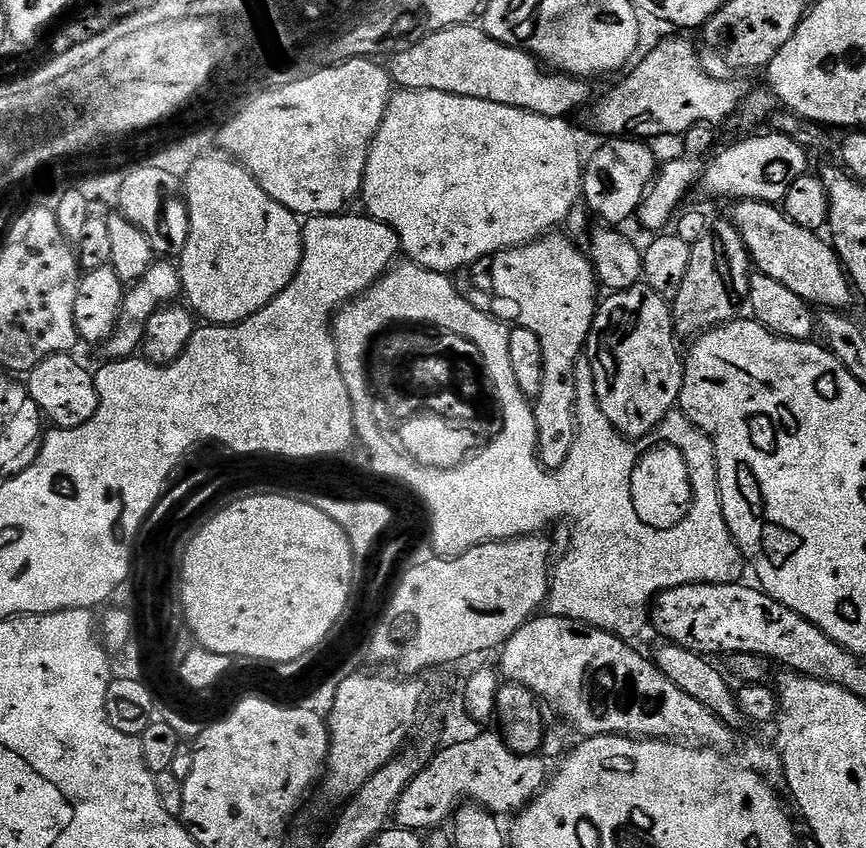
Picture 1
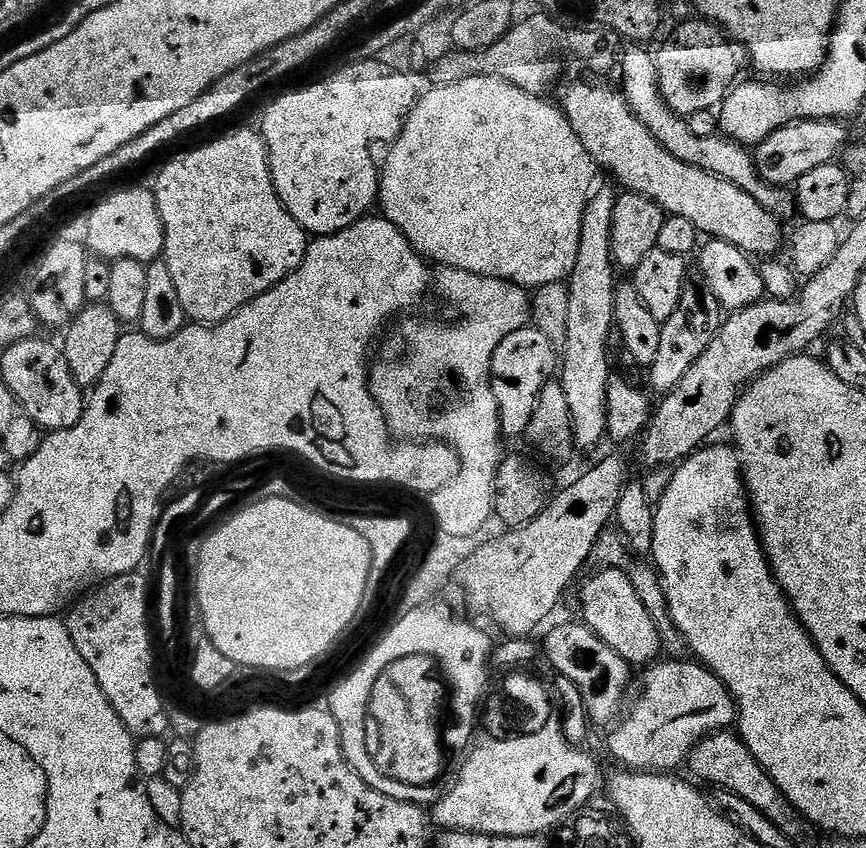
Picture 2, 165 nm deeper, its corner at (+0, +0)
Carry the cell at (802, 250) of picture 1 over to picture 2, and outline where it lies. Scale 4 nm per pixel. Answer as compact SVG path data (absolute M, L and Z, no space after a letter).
M572 84L565 90L562 101L566 118L570 126L574 126L574 134L582 138L582 146L586 146L596 165L601 169L609 168L616 175L621 189L650 198L667 215L686 218L686 222L696 227L697 233L713 240L730 242L753 258L775 257L780 248L781 221L762 206L758 206L758 202L754 202L754 198L750 198L746 190L674 158L674 154L667 152L658 142L658 138L654 138L654 134L650 134L650 130L632 113L623 91L613 88L607 88L604 84Z

